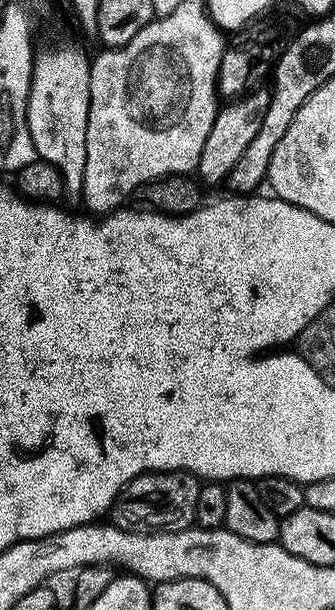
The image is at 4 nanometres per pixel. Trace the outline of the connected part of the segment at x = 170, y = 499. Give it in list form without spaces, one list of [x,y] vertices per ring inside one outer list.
[[[156,471],[141,475],[118,494],[108,516],[109,522],[121,531],[133,528],[139,533],[191,530],[196,523],[196,505],[200,505],[202,488],[198,476],[186,471]]]

